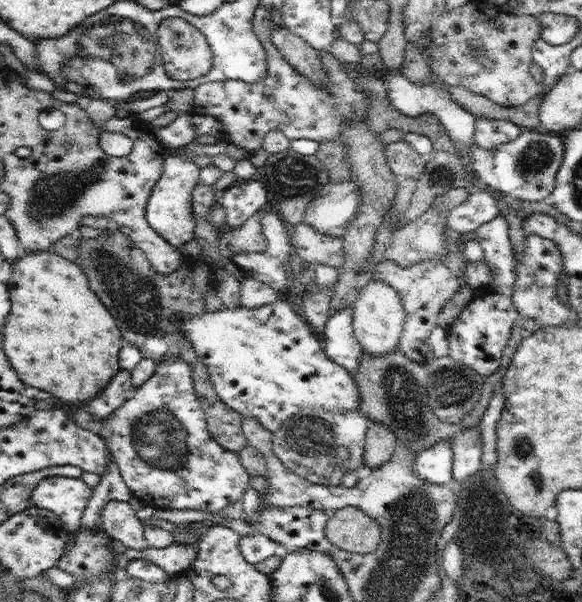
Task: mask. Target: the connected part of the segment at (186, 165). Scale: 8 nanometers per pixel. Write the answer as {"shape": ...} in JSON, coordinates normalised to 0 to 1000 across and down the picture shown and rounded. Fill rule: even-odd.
{"shape":[[[287,251],[282,259],[282,279],[277,294],[263,309],[251,342],[251,367],[296,409],[314,415],[321,400],[333,397],[337,385],[337,364],[332,359],[330,321],[344,301],[344,277],[326,264],[314,262],[296,251]]]}

